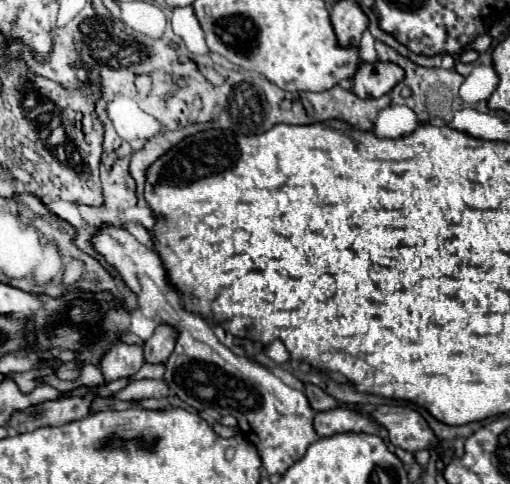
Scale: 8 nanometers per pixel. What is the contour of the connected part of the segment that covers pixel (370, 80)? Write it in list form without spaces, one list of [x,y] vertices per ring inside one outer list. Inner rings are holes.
[[[360,63],[352,77],[352,93],[356,93],[360,99],[382,97],[402,77],[404,71],[394,63]]]

